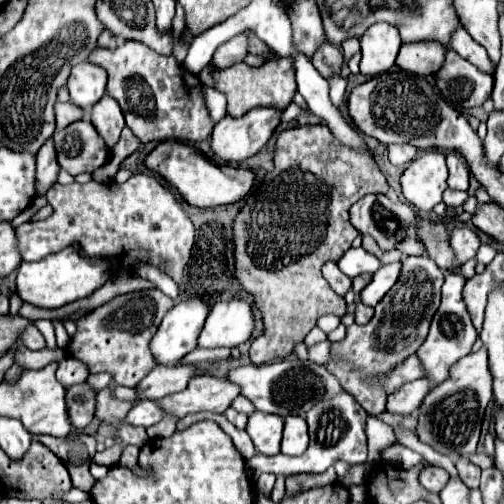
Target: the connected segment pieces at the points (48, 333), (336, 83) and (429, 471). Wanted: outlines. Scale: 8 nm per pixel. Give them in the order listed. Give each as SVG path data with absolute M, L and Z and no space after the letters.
M36 320L34 321L34 325L40 330L42 335L46 340L46 347L47 348L56 348L56 337L54 326L51 320Z
M334 74L328 78L330 82L330 100L334 106L340 106L340 102L346 100L346 80L340 74Z
M426 466L422 472L420 472L420 484L430 490L430 492L440 492L446 484L448 484L450 476L444 468L438 468L438 466Z

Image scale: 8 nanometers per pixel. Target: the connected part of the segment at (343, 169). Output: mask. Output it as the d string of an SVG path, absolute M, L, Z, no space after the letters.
M326 124L296 126L284 130L278 136L274 170L252 188L252 192L244 198L246 204L234 220L236 276L240 284L254 296L266 326L264 334L258 336L250 346L252 364L268 364L276 358L288 356L294 344L304 340L312 326L316 326L320 316L336 314L342 318L346 314L344 298L328 288L320 268L328 260L338 260L358 236L358 230L354 230L350 224L350 206L366 194L386 194L388 188L390 186L386 176L378 168L374 156L368 150L356 150L346 148L346 144L338 144Z

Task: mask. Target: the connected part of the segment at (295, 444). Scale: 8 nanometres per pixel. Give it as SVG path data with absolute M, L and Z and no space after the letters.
M286 416L284 418L284 438L282 438L282 454L300 456L308 446L308 428L302 416Z

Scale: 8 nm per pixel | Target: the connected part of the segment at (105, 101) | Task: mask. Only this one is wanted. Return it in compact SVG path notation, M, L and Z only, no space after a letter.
M104 96L94 108L92 108L92 124L96 128L96 132L102 136L102 140L106 142L108 148L112 148L118 138L124 124L124 116L122 110L118 106L118 102L112 96Z

